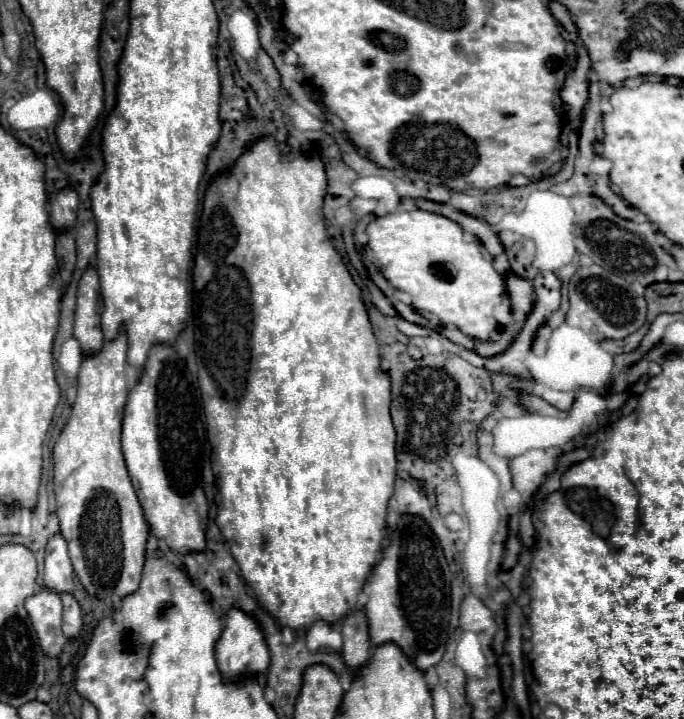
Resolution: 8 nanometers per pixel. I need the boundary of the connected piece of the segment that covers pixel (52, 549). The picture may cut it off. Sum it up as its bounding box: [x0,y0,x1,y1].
[44,531,74,593]

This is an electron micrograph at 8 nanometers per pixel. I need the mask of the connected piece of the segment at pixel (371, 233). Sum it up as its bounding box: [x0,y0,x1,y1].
[368,209,506,341]

